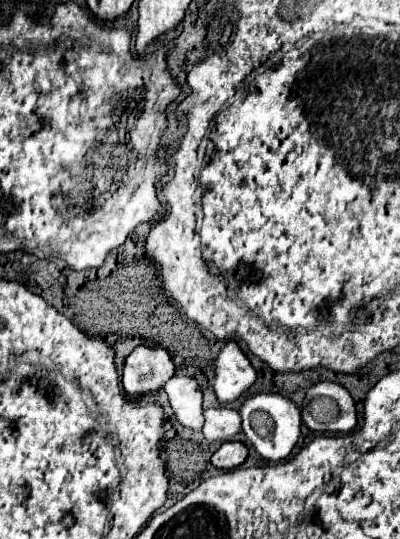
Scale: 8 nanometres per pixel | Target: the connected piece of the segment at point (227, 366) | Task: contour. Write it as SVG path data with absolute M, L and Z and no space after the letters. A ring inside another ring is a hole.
M226 343L216 359L216 381L214 391L220 403L232 403L246 395L256 383L258 373L250 365L248 357L236 343Z

